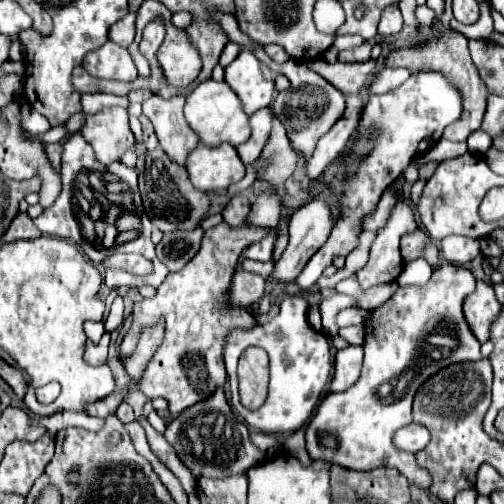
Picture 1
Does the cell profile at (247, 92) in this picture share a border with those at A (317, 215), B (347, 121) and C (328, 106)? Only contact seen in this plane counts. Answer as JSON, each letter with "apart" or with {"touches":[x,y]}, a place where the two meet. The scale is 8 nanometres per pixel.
{"A":"apart","B":"apart","C":{"touches":[273,98]}}

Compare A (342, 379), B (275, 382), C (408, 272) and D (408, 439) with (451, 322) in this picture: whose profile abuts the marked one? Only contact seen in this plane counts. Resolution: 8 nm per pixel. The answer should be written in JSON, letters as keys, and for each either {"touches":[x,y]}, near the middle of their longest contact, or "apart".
{"A":{"touches":[358,376]},"B":{"touches":[313,412]},"C":{"touches":[419,285]},"D":{"touches":[399,447]}}

